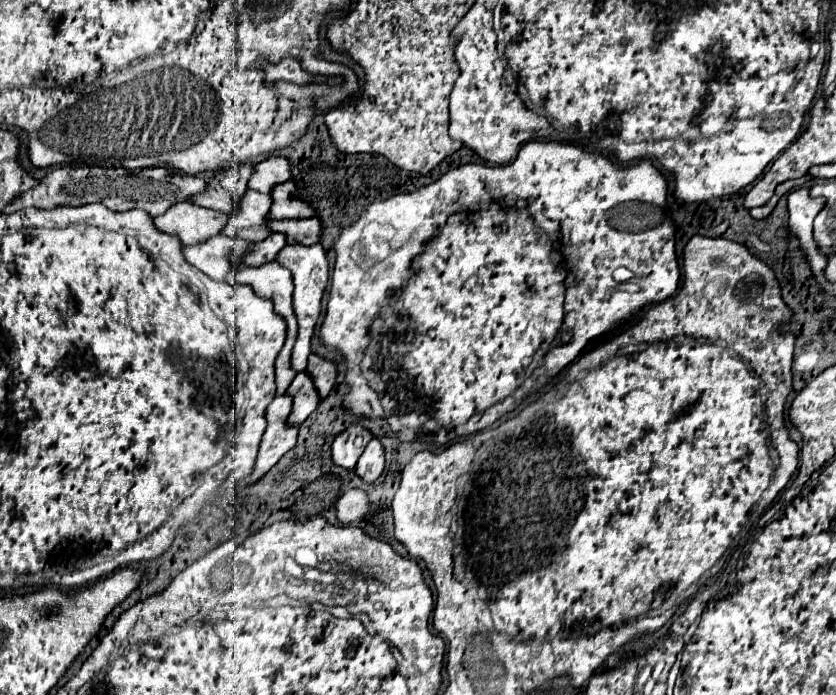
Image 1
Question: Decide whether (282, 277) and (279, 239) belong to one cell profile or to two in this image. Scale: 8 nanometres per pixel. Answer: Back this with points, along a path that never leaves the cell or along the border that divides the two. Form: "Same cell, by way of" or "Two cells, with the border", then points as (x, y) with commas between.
Two cells, with the border (243, 265), (246, 265), (247, 267), (260, 267), (264, 264), (275, 261)

